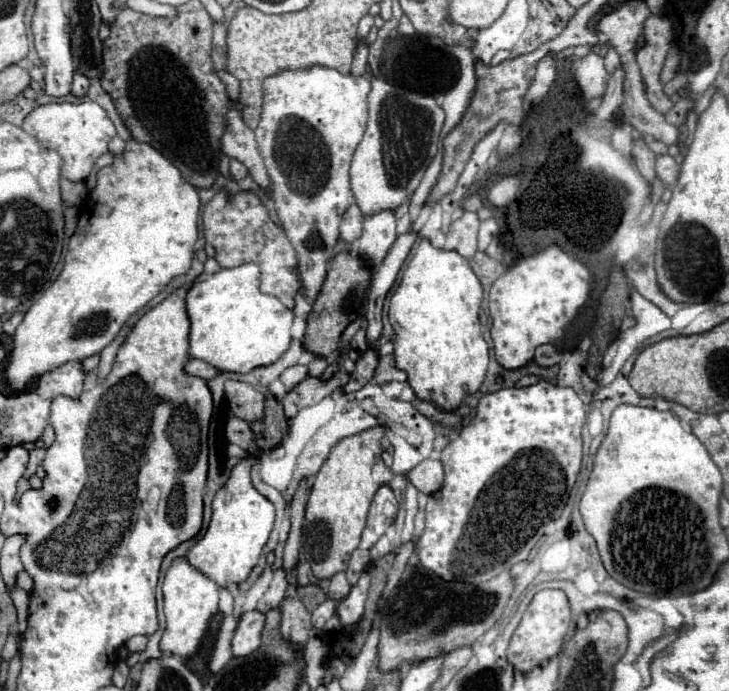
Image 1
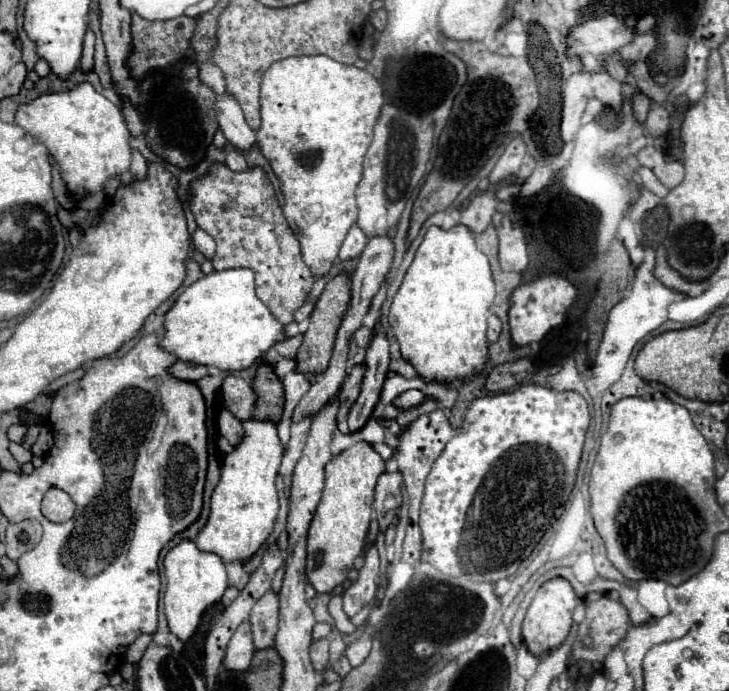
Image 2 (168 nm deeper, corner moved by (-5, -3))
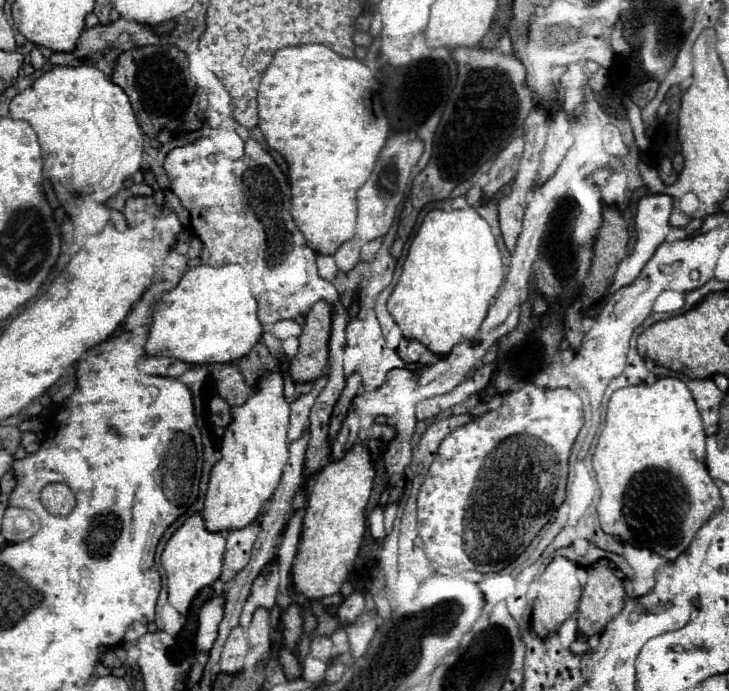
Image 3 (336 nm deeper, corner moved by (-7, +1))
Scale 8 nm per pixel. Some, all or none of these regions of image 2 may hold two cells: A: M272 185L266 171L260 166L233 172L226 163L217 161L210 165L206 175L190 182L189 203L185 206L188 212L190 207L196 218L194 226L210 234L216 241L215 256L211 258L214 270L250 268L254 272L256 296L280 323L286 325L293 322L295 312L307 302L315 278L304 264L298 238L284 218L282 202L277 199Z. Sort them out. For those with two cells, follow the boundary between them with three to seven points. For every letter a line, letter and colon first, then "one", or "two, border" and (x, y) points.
A: one

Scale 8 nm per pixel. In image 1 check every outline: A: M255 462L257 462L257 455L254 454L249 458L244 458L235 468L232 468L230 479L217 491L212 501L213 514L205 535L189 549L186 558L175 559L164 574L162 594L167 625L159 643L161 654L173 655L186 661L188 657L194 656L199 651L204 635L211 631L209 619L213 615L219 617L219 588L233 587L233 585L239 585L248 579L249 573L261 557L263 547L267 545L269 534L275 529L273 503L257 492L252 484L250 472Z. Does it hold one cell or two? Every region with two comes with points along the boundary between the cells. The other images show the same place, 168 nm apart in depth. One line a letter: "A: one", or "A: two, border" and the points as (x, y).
A: two, border (186, 557), (190, 564), (219, 587)

